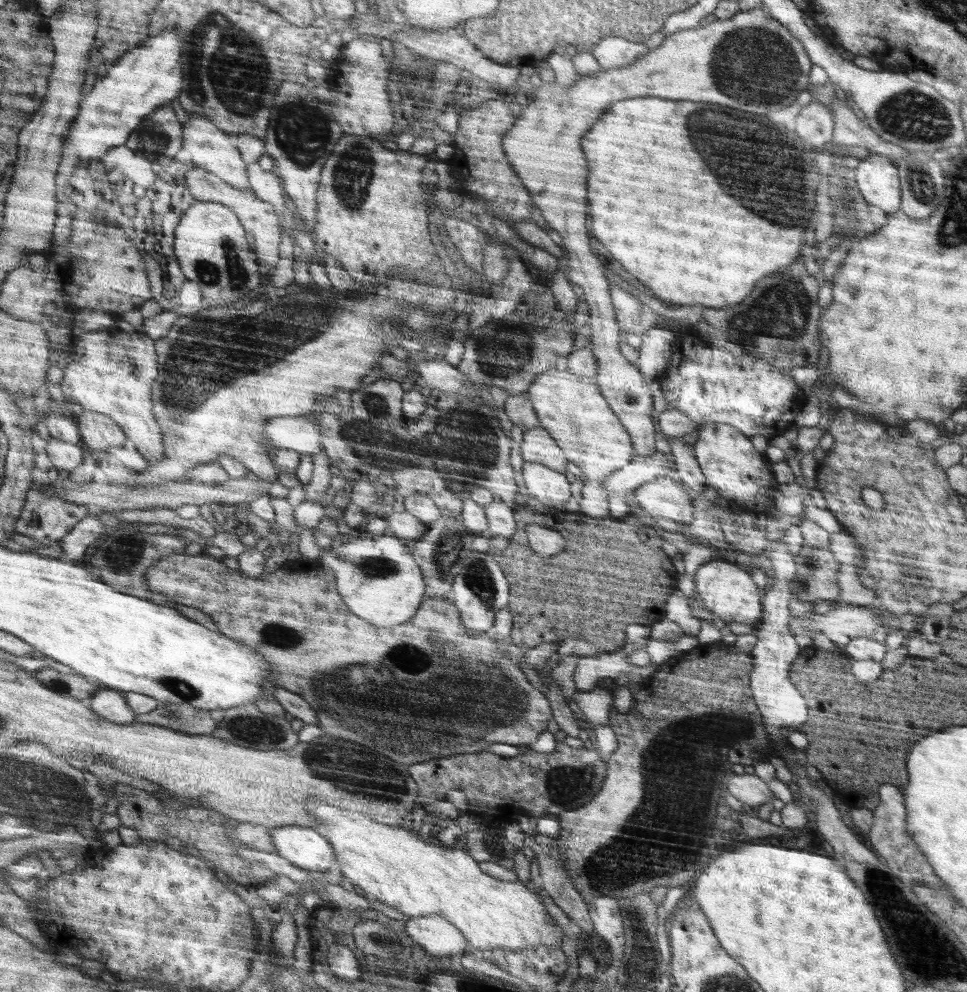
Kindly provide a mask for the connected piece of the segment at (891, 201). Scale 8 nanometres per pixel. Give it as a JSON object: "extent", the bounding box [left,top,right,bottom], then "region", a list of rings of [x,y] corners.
{"extent":[853,153,902,213],"region":[[[871,153],[868,157],[859,161],[859,165],[853,170],[856,175],[855,186],[863,198],[874,206],[878,206],[885,213],[893,213],[899,210],[902,201],[902,186],[899,179],[899,168],[891,160],[884,156]]]}

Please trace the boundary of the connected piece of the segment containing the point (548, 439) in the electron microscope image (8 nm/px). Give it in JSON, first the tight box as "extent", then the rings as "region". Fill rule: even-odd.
{"extent":[518,428,567,473],"region":[[[544,428],[518,433],[518,437],[524,462],[540,462],[552,470],[566,473],[567,454]]]}

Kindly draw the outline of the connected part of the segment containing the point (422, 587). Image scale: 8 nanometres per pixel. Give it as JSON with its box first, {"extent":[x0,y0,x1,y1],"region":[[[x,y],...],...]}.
{"extent":[318,532,427,626],"region":[[[357,532],[346,543],[323,548],[318,562],[335,572],[338,592],[347,609],[374,626],[396,626],[411,620],[423,604],[427,589],[424,574],[406,546],[392,534],[368,536]]]}

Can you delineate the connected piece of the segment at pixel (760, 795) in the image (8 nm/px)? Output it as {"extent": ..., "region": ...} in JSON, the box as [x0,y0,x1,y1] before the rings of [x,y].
{"extent":[724,773,775,807],"region":[[[732,773],[727,785],[724,785],[724,791],[750,807],[764,805],[775,798],[764,780],[749,773]]]}

